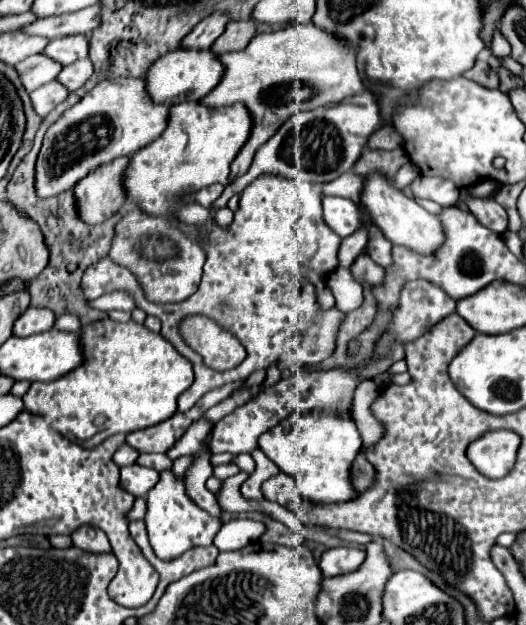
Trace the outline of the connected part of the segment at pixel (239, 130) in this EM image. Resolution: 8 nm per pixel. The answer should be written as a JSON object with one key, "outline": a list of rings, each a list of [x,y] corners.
{"outline":[[[182,102],[172,106],[166,130],[130,156],[124,172],[126,198],[150,216],[172,214],[186,224],[206,224],[210,212],[196,202],[186,202],[184,198],[210,184],[227,186],[233,183],[230,164],[248,140],[250,126],[250,114],[242,104],[230,108],[206,108],[198,102]]]}

